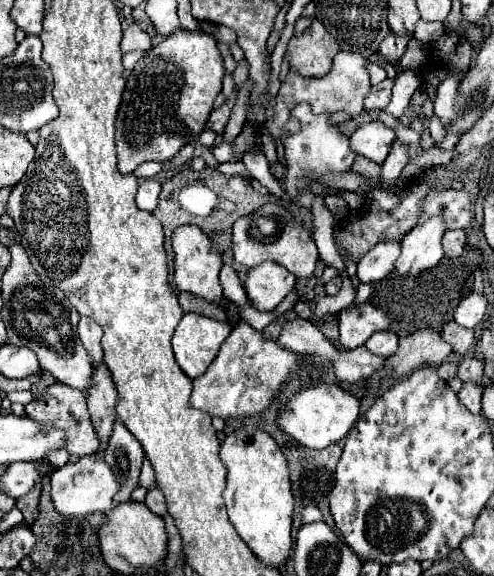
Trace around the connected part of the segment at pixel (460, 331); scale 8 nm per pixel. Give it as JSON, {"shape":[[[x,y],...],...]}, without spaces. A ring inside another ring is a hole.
{"shape":[[[450,321],[450,323],[444,327],[442,337],[448,339],[448,343],[454,347],[454,351],[456,351],[458,355],[468,353],[468,349],[470,349],[472,343],[474,343],[474,331],[468,331],[468,329],[460,327],[456,321]]]}

